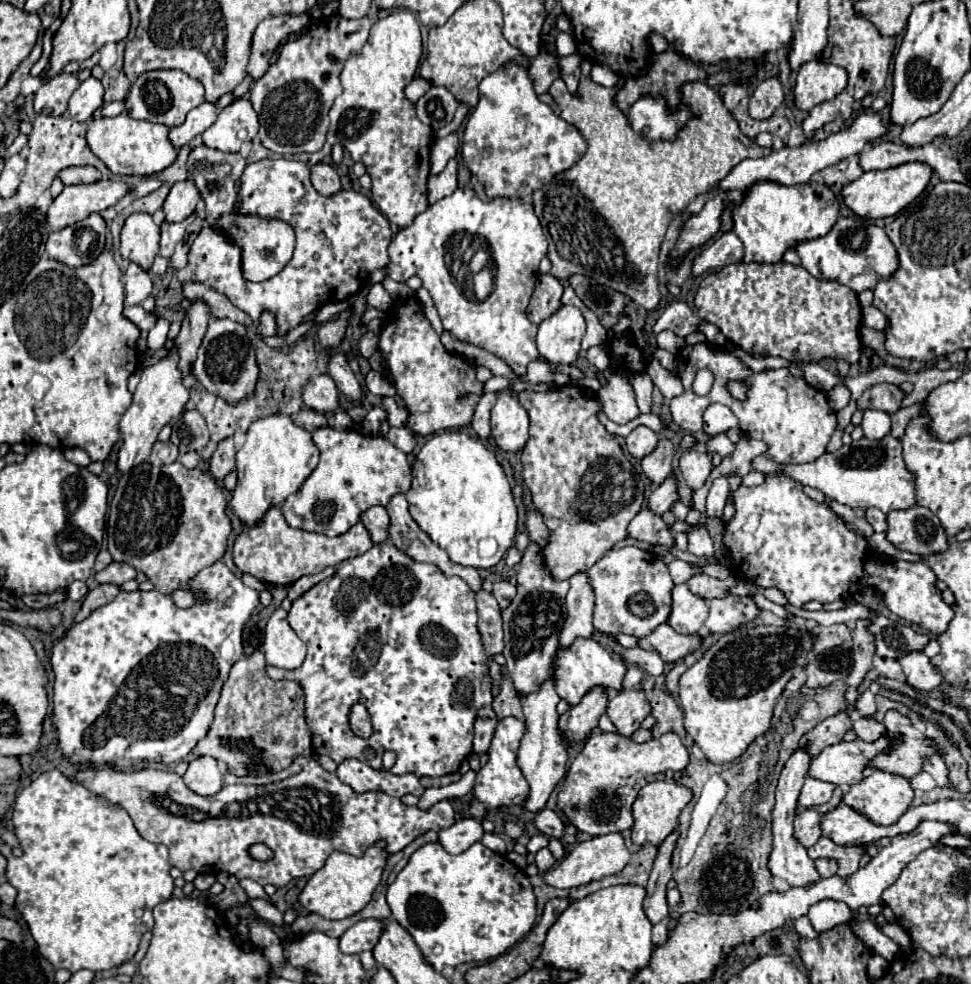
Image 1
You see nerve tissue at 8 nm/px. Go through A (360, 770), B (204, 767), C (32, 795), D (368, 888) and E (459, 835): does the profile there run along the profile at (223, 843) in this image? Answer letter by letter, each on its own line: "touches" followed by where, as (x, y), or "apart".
A: touches (365, 791)
B: touches (197, 793)
C: touches (128, 815)
D: touches (352, 854)
E: touches (446, 827)

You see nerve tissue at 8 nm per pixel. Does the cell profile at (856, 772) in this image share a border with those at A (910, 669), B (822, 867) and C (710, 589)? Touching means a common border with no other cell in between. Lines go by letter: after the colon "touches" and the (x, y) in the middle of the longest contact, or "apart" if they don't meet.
A: apart
B: apart
C: apart

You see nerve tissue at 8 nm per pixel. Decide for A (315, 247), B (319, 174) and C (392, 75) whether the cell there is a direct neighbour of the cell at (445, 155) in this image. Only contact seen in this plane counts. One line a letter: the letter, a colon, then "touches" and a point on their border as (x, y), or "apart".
A: apart
B: apart
C: touches (429, 158)

